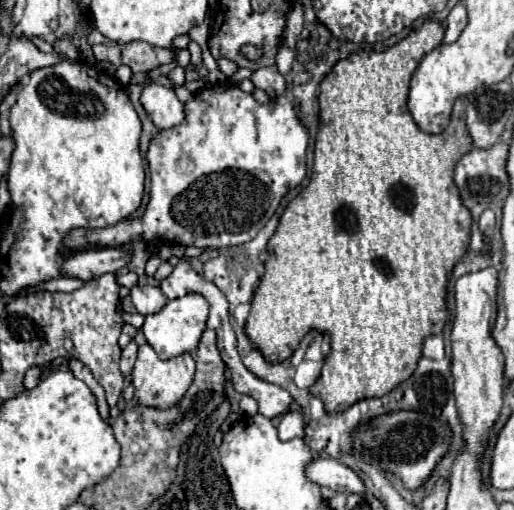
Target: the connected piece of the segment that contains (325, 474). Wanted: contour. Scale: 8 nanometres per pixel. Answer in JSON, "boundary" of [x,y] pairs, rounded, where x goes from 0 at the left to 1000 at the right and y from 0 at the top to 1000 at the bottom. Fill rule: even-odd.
{"boundary":[[[611,892],[595,912],[595,935],[623,955],[638,955],[654,967],[708,967],[704,939],[658,900],[634,892]]]}

